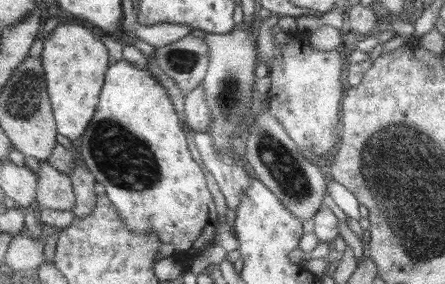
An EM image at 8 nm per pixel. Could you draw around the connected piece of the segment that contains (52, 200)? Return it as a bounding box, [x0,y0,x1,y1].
[36,162,75,211]

